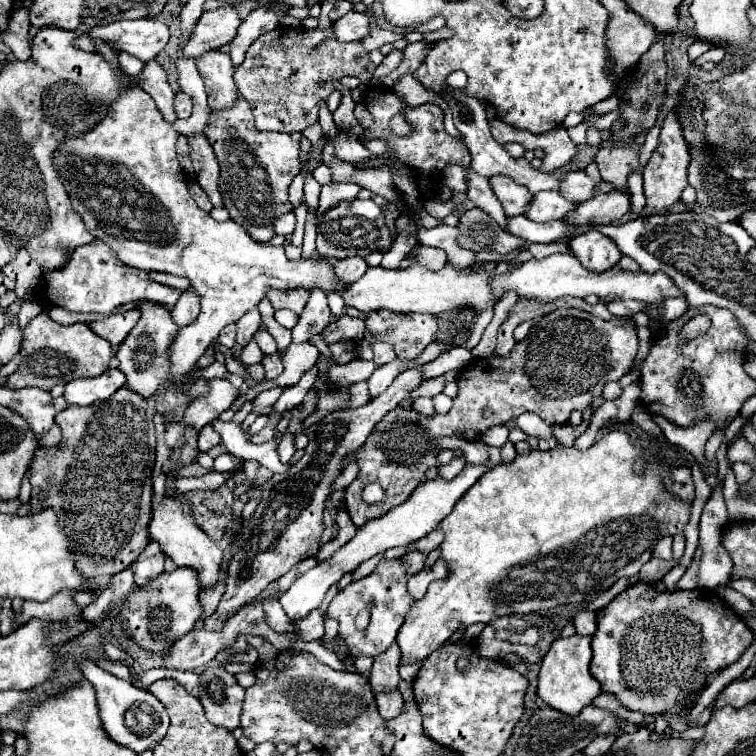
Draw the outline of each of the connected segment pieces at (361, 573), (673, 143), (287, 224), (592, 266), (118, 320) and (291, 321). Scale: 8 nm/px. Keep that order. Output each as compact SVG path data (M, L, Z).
M376 554L374 558L370 558L370 560L366 560L366 562L362 562L356 570L354 570L354 574L352 574L352 580L360 580L360 578L364 578L364 576L368 576L374 568L376 568L376 564L382 560L382 554Z
M670 110L670 114L666 116L666 120L662 122L660 128L660 140L658 140L658 148L654 150L650 162L644 168L644 192L646 192L646 208L644 214L666 214L668 206L680 200L682 190L688 186L688 168L690 164L690 150L688 150L688 142L684 140L682 134L682 126L678 122L678 116L674 110Z
M292 212L282 214L282 216L276 220L276 224L274 224L274 234L282 234L282 236L292 234L294 224L296 224L296 218L294 218L294 214L292 214Z
M590 230L572 238L570 248L572 254L582 262L582 266L594 272L606 272L622 258L620 250L616 250L616 244L598 230Z
M130 310L130 312L124 312L124 314L114 314L106 320L100 320L100 322L92 322L90 328L106 338L110 344L114 346L120 346L124 342L124 338L128 336L128 332L136 326L140 318L140 310Z
M278 310L278 312L274 314L274 318L278 320L278 324L282 324L282 326L288 328L288 330L292 330L292 328L296 326L296 322L298 322L298 314L292 312L292 310Z

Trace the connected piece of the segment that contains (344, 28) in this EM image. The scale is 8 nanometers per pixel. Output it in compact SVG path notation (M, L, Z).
M348 12L346 16L334 22L332 30L334 30L334 36L340 38L340 42L354 42L354 40L362 40L368 34L368 26L370 26L368 14Z

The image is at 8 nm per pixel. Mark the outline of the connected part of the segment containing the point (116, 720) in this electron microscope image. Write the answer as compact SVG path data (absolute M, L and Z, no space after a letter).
M82 658L78 662L78 670L84 674L84 678L96 690L96 702L98 702L98 710L100 710L98 714L100 714L104 732L108 734L110 740L114 740L116 744L130 748L134 752L152 750L154 746L160 744L160 740L164 738L164 734L168 730L170 720L168 720L164 706L158 702L158 698L154 698L148 690L132 686L126 680L114 678L112 674L104 672L88 658Z

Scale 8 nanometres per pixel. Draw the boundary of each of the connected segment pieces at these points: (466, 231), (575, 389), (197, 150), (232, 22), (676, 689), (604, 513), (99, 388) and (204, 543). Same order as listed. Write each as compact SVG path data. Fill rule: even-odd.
M472 208L460 216L458 244L472 252L508 254L524 244L524 240L504 232L484 210Z
M558 308L546 314L530 328L528 338L514 346L510 356L476 360L476 366L462 372L458 396L448 414L426 418L414 408L398 406L376 424L378 430L368 436L368 442L346 458L346 462L350 462L356 456L360 464L358 478L346 490L346 508L352 522L362 526L408 500L412 490L424 482L424 472L430 466L438 466L438 450L434 444L438 436L454 434L474 442L488 428L504 424L508 418L516 418L524 412L538 414L550 426L566 424L572 410L584 410L594 398L602 396L606 382L620 380L630 370L636 352L636 324L630 318L602 320L576 308ZM486 406L494 410L492 416L484 416ZM370 482L380 482L384 488L382 502L366 504L362 500L362 490Z
M192 134L192 138L188 138L188 146L190 146L190 160L194 166L196 182L208 194L208 198L214 206L224 206L220 190L218 190L218 174L220 174L218 160L216 160L214 150L208 144L206 136Z
M232 6L204 12L198 20L188 44L184 46L186 56L198 58L200 54L230 44L240 26L240 16Z
M638 584L618 594L606 608L598 612L598 630L592 638L592 676L602 684L604 692L612 692L622 706L642 714L662 714L676 704L678 696L700 692L712 676L734 664L746 646L750 646L754 632L746 628L744 620L728 606L714 590L706 596L670 596L660 594L656 600L640 598L648 584Z
M612 430L610 434L602 436L598 442L594 442L588 450L576 450L576 448L562 448L562 450L532 450L526 456L516 456L516 460L512 464L498 464L492 466L454 506L452 514L446 516L440 522L440 528L444 530L444 540L440 544L440 558L444 560L444 564L448 566L448 576L444 580L436 580L432 582L432 586L428 588L426 596L422 600L412 602L410 612L406 614L406 620L396 636L396 642L400 644L402 650L402 662L412 662L412 660L424 660L428 658L432 652L436 652L448 638L452 638L462 626L470 626L476 622L484 622L488 624L492 618L500 618L500 616L512 616L512 614L528 614L528 612L540 612L540 610L550 610L556 606L564 606L564 604L580 604L582 600L588 598L588 594L596 594L596 592L604 592L608 590L616 580L620 578L628 578L640 572L642 564L646 564L650 560L650 554L658 542L658 536L674 536L680 534L684 530L684 526L688 524L688 516L690 516L690 502L684 502L680 498L676 498L674 494L668 494L668 490L664 488L662 476L658 474L662 466L668 466L662 456L650 448L646 450L638 450L638 442L634 442L626 432L622 430ZM638 452L642 452L648 460L646 464L646 474L644 476L636 476L632 472L632 464L638 458Z
M108 368L104 374L96 378L78 378L66 384L64 398L68 404L88 406L96 400L108 400L116 390L124 386L126 377L118 368Z
M164 498L160 504L154 504L154 516L150 522L150 536L156 538L156 542L160 542L164 554L170 556L178 568L182 568L182 566L194 568L200 576L202 590L206 590L206 588L216 586L216 582L218 582L224 552L222 552L222 548L218 548L216 542L212 542L212 538L208 538L208 534L204 534L192 522L192 514L188 514L188 512L190 512L190 506L184 498L174 498L174 500Z

